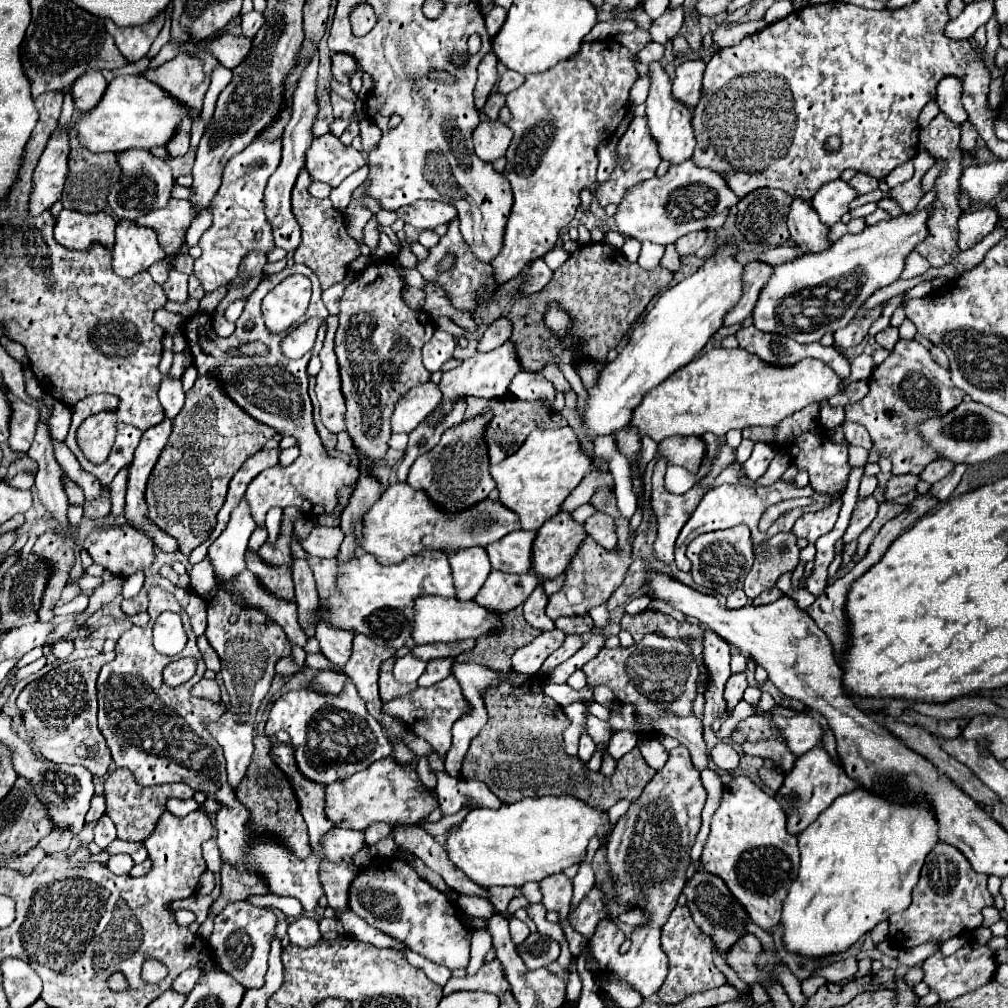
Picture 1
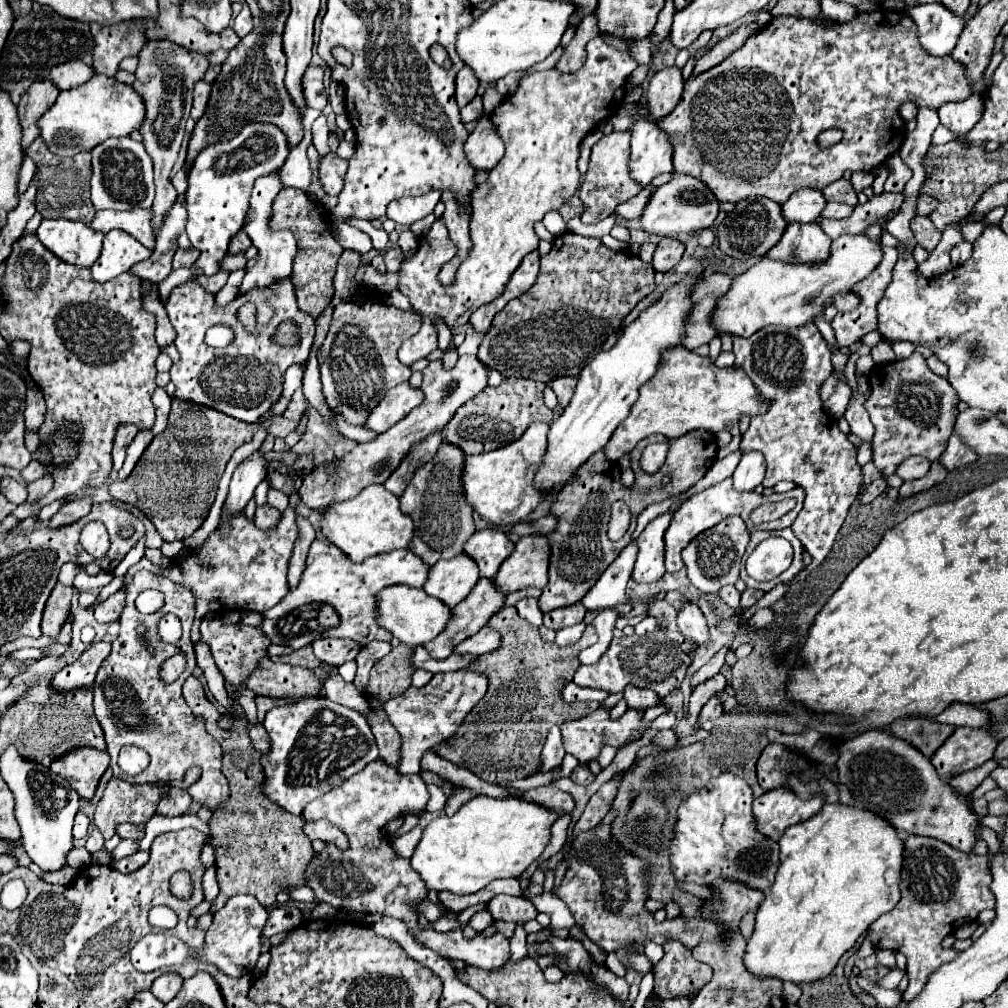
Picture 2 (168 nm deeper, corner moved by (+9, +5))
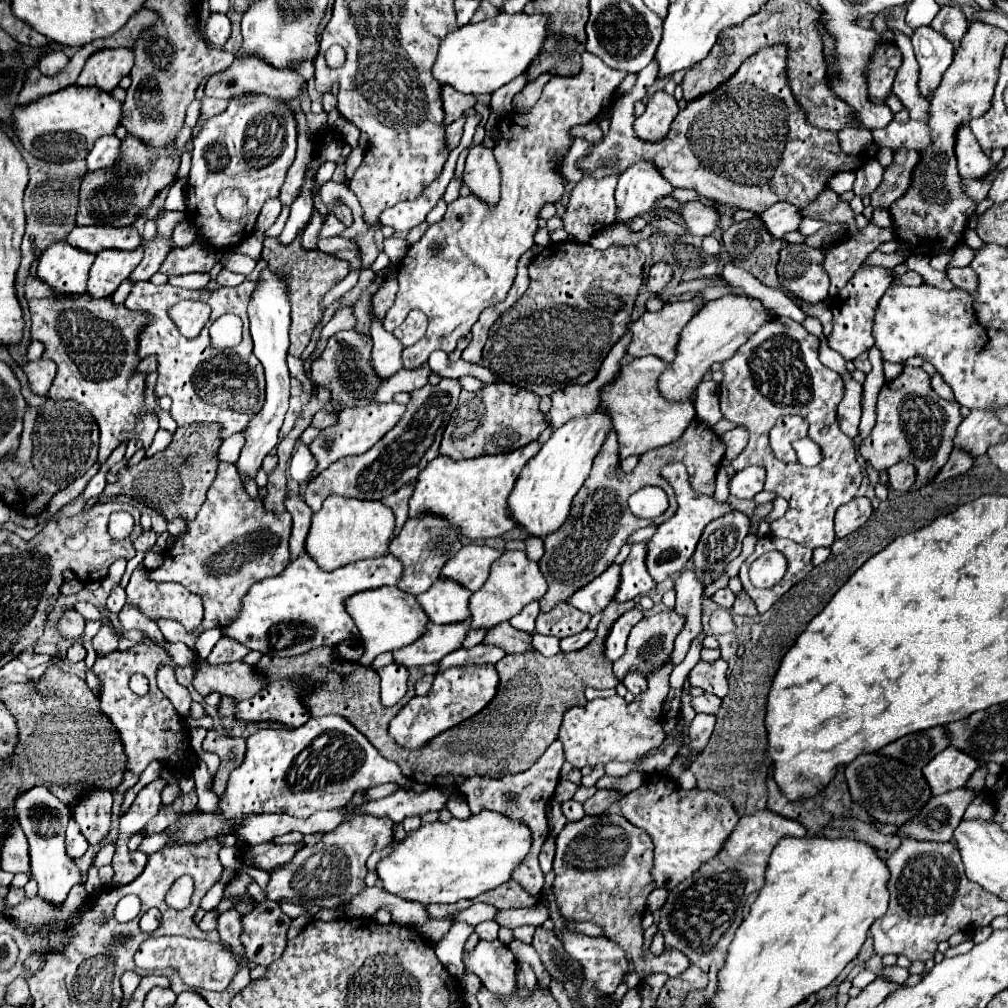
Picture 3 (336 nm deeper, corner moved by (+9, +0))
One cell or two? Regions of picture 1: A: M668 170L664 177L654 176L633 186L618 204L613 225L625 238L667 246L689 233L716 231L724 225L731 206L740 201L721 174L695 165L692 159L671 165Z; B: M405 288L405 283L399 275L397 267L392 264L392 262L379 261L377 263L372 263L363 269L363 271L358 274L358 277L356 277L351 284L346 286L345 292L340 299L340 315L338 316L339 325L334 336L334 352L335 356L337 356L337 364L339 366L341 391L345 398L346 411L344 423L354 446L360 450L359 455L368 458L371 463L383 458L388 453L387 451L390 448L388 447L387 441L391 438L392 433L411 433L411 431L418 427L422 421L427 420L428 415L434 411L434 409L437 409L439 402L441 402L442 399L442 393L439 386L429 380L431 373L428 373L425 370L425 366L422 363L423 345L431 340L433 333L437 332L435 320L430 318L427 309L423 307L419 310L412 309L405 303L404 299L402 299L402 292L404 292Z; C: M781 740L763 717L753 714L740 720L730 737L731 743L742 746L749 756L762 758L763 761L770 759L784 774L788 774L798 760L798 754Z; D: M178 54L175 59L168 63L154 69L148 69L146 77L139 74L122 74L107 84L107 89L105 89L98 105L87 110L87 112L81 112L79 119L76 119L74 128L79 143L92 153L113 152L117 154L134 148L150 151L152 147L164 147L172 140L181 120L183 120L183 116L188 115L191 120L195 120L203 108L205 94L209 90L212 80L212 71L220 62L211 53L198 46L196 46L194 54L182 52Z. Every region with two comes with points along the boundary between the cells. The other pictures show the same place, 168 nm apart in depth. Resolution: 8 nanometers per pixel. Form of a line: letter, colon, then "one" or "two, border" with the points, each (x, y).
A: one
B: two, border (429, 381), (415, 384), (393, 406), (389, 422), (392, 432)
C: one
D: two, border (145, 78), (158, 84), (198, 114)

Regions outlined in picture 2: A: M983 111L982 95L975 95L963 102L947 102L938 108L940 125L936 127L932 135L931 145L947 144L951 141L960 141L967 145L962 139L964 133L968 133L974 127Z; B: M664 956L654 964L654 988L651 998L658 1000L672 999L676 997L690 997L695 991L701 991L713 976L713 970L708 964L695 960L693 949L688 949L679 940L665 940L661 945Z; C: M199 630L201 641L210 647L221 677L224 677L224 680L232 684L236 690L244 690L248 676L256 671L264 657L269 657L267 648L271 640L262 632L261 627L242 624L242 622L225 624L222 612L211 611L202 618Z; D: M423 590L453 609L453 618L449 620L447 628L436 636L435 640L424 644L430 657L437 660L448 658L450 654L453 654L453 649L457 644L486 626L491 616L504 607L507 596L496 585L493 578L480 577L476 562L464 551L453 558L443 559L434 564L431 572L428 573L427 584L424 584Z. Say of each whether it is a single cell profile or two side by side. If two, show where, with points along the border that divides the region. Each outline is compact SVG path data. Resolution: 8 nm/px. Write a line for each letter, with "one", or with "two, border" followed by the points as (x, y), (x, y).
A: two, border (940, 125), (943, 124), (951, 129), (959, 139)
B: one
C: one
D: two, border (480, 577), (472, 589), (453, 609)

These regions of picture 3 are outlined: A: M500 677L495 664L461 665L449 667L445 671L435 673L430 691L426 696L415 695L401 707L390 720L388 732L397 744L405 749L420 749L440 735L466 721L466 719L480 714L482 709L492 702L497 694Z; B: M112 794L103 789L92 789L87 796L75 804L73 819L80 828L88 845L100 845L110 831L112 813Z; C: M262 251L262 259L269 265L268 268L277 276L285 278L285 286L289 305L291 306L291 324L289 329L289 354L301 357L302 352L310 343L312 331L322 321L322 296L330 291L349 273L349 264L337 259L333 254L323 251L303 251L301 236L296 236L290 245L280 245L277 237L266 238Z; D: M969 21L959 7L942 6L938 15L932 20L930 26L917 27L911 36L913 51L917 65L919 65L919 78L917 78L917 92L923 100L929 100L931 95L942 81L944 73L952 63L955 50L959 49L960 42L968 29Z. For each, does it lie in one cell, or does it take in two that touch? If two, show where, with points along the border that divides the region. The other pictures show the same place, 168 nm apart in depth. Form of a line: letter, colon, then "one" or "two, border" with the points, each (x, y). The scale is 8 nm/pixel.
A: one
B: one
C: one
D: two, border (928, 26), (931, 26), (941, 35), (945, 36), (951, 42), (954, 50)

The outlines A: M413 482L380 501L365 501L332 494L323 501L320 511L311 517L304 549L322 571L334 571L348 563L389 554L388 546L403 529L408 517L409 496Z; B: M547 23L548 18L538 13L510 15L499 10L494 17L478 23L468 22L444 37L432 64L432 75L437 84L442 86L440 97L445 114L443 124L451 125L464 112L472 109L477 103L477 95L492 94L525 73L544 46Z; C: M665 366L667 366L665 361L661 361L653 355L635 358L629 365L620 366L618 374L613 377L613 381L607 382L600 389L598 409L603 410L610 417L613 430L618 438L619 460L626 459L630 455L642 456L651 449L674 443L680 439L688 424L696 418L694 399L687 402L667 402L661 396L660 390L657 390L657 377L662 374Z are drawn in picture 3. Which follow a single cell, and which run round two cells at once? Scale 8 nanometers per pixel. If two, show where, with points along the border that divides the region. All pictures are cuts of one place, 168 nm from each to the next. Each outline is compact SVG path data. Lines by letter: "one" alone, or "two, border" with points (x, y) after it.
A: two, border (382, 500), (394, 517), (394, 525), (390, 535), (391, 539)
B: two, border (442, 87), (448, 85), (459, 92), (475, 96)
C: one

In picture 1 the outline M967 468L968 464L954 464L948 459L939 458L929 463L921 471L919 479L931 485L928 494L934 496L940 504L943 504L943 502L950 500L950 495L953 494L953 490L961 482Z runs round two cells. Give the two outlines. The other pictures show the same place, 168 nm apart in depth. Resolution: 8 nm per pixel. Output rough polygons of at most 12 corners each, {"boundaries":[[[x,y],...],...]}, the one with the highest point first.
{"boundaries":[[[939,458],[921,471],[919,479],[933,486],[952,472],[954,463]],[[954,464],[952,472],[931,486],[928,494],[940,504],[950,500],[968,464]]]}

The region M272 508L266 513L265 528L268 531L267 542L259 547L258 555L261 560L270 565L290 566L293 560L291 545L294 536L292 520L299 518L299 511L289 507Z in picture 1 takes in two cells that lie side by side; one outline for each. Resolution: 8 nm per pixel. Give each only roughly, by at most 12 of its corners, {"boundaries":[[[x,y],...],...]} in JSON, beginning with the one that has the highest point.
{"boundaries":[[[289,507],[282,515],[279,535],[259,547],[261,560],[290,566],[294,536],[292,520],[299,511]],[[283,509],[266,513],[268,543],[276,541],[282,524]]]}

